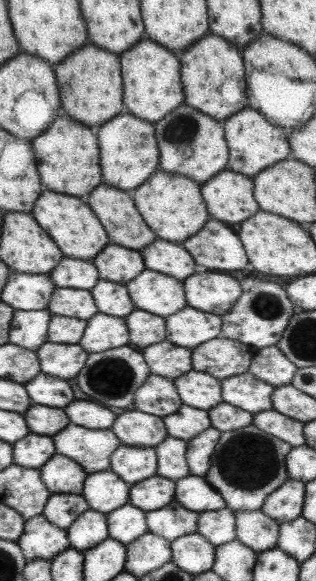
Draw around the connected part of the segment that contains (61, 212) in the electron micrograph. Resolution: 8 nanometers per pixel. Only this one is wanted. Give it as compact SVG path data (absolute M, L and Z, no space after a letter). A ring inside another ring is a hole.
M43 189L33 207L31 217L37 221L41 229L47 231L47 236L61 251L64 257L91 261L109 243L109 237L97 217L91 212L83 198L68 196Z

